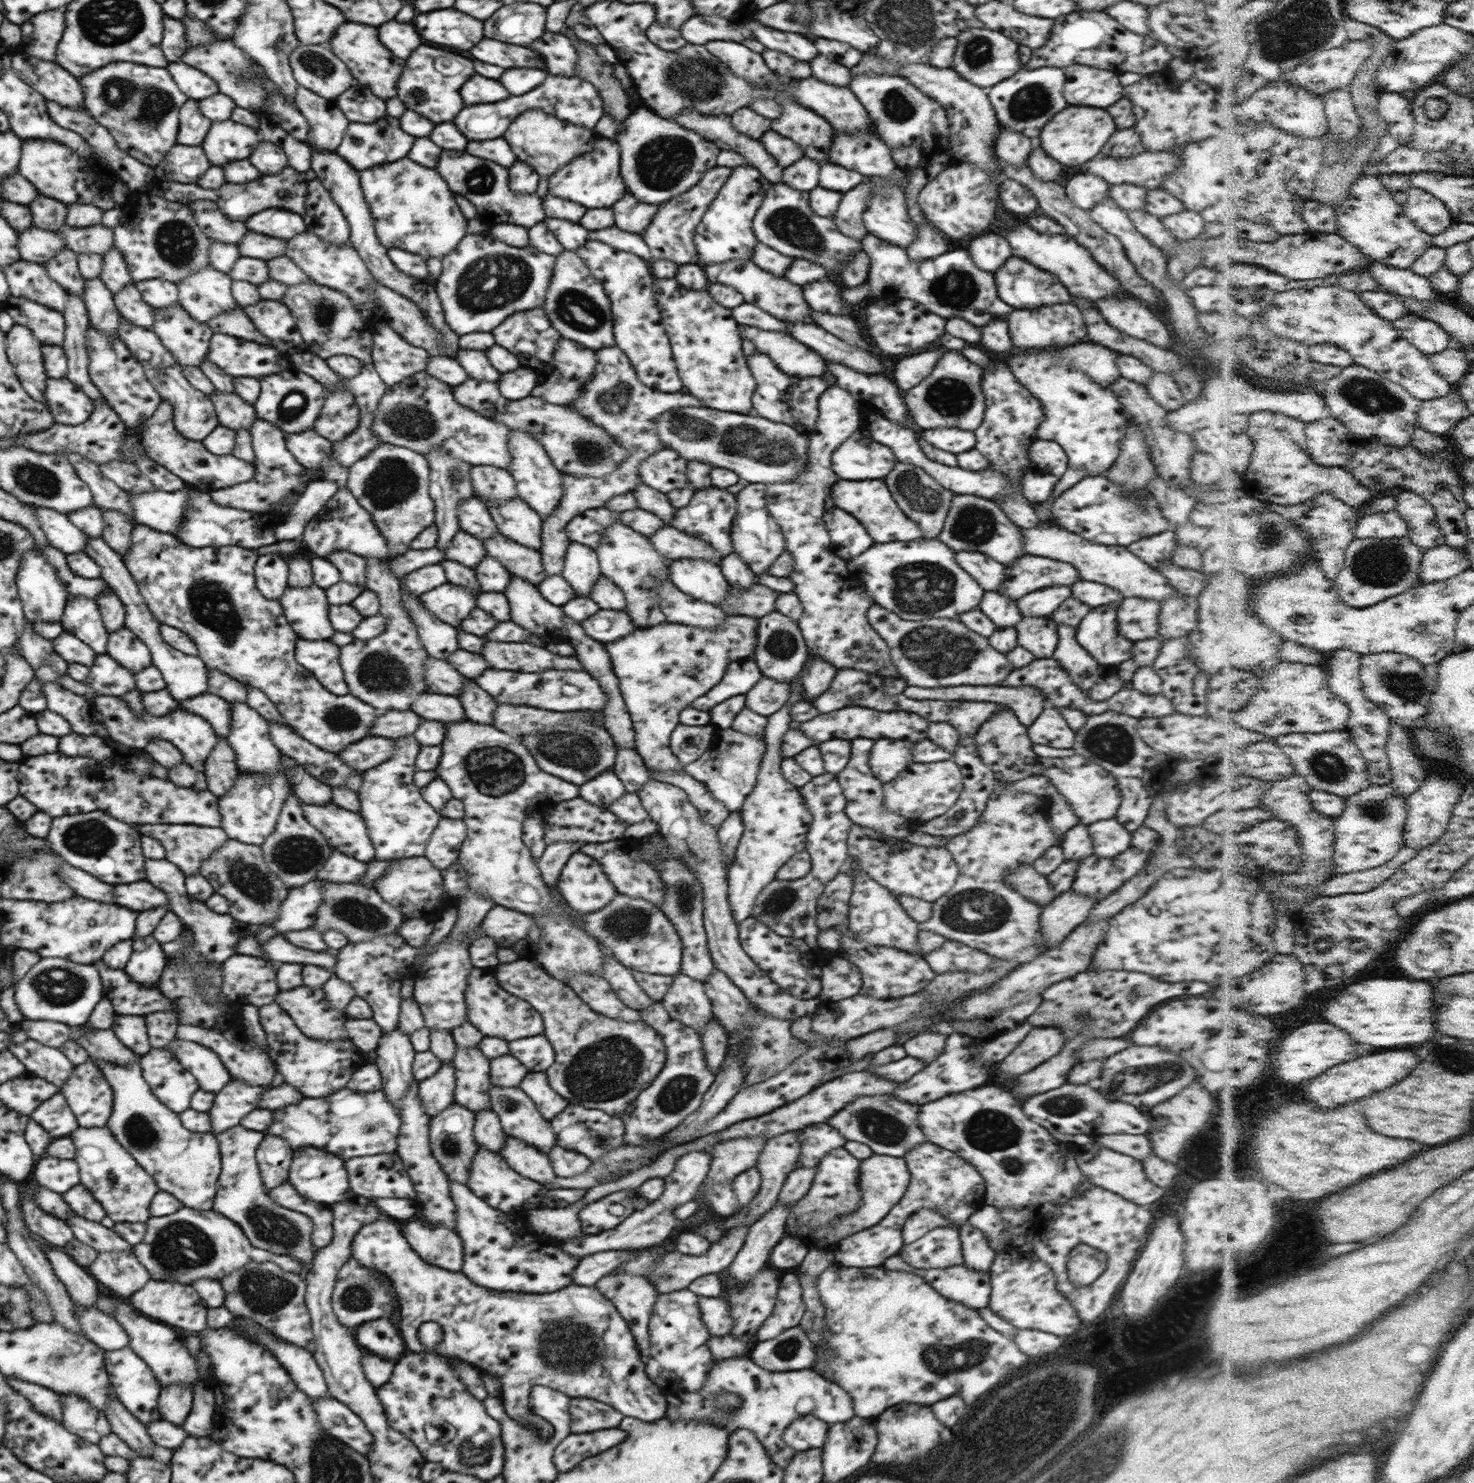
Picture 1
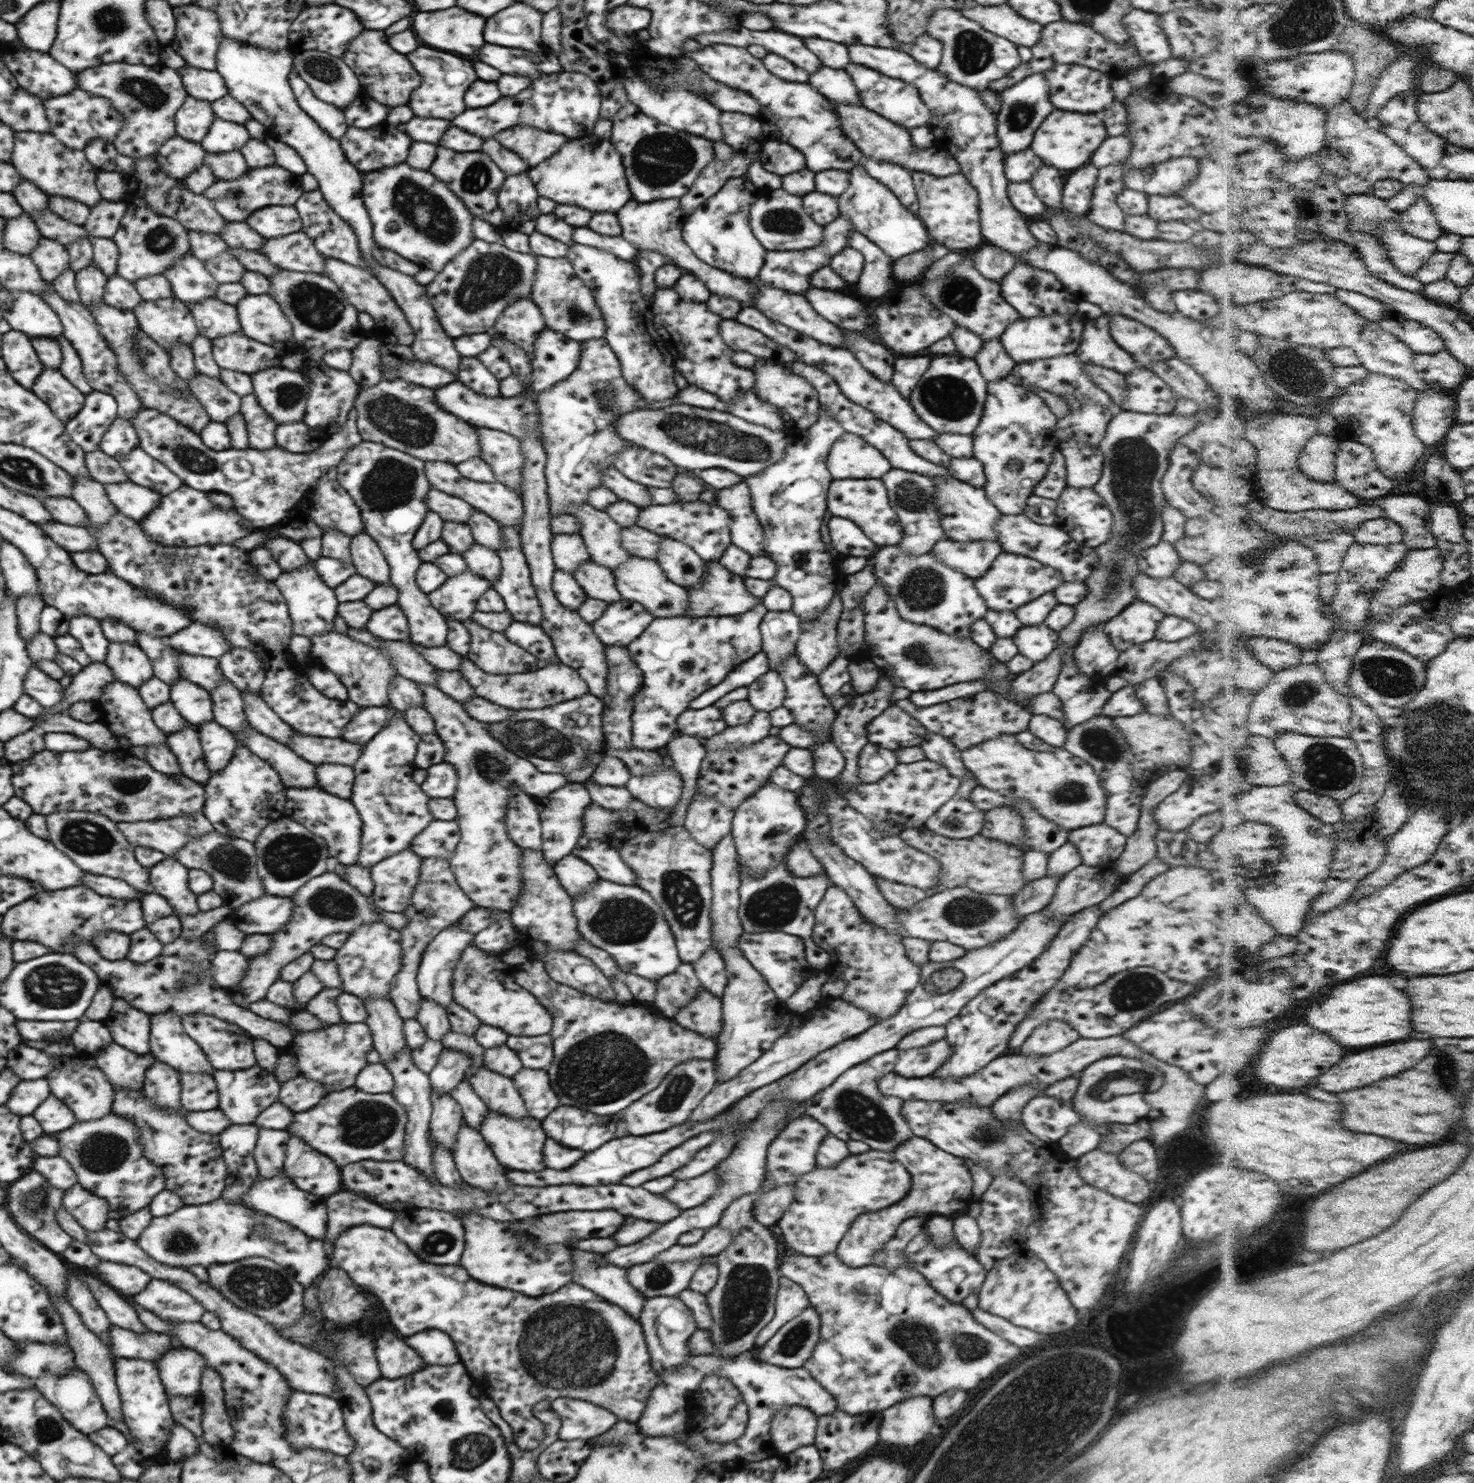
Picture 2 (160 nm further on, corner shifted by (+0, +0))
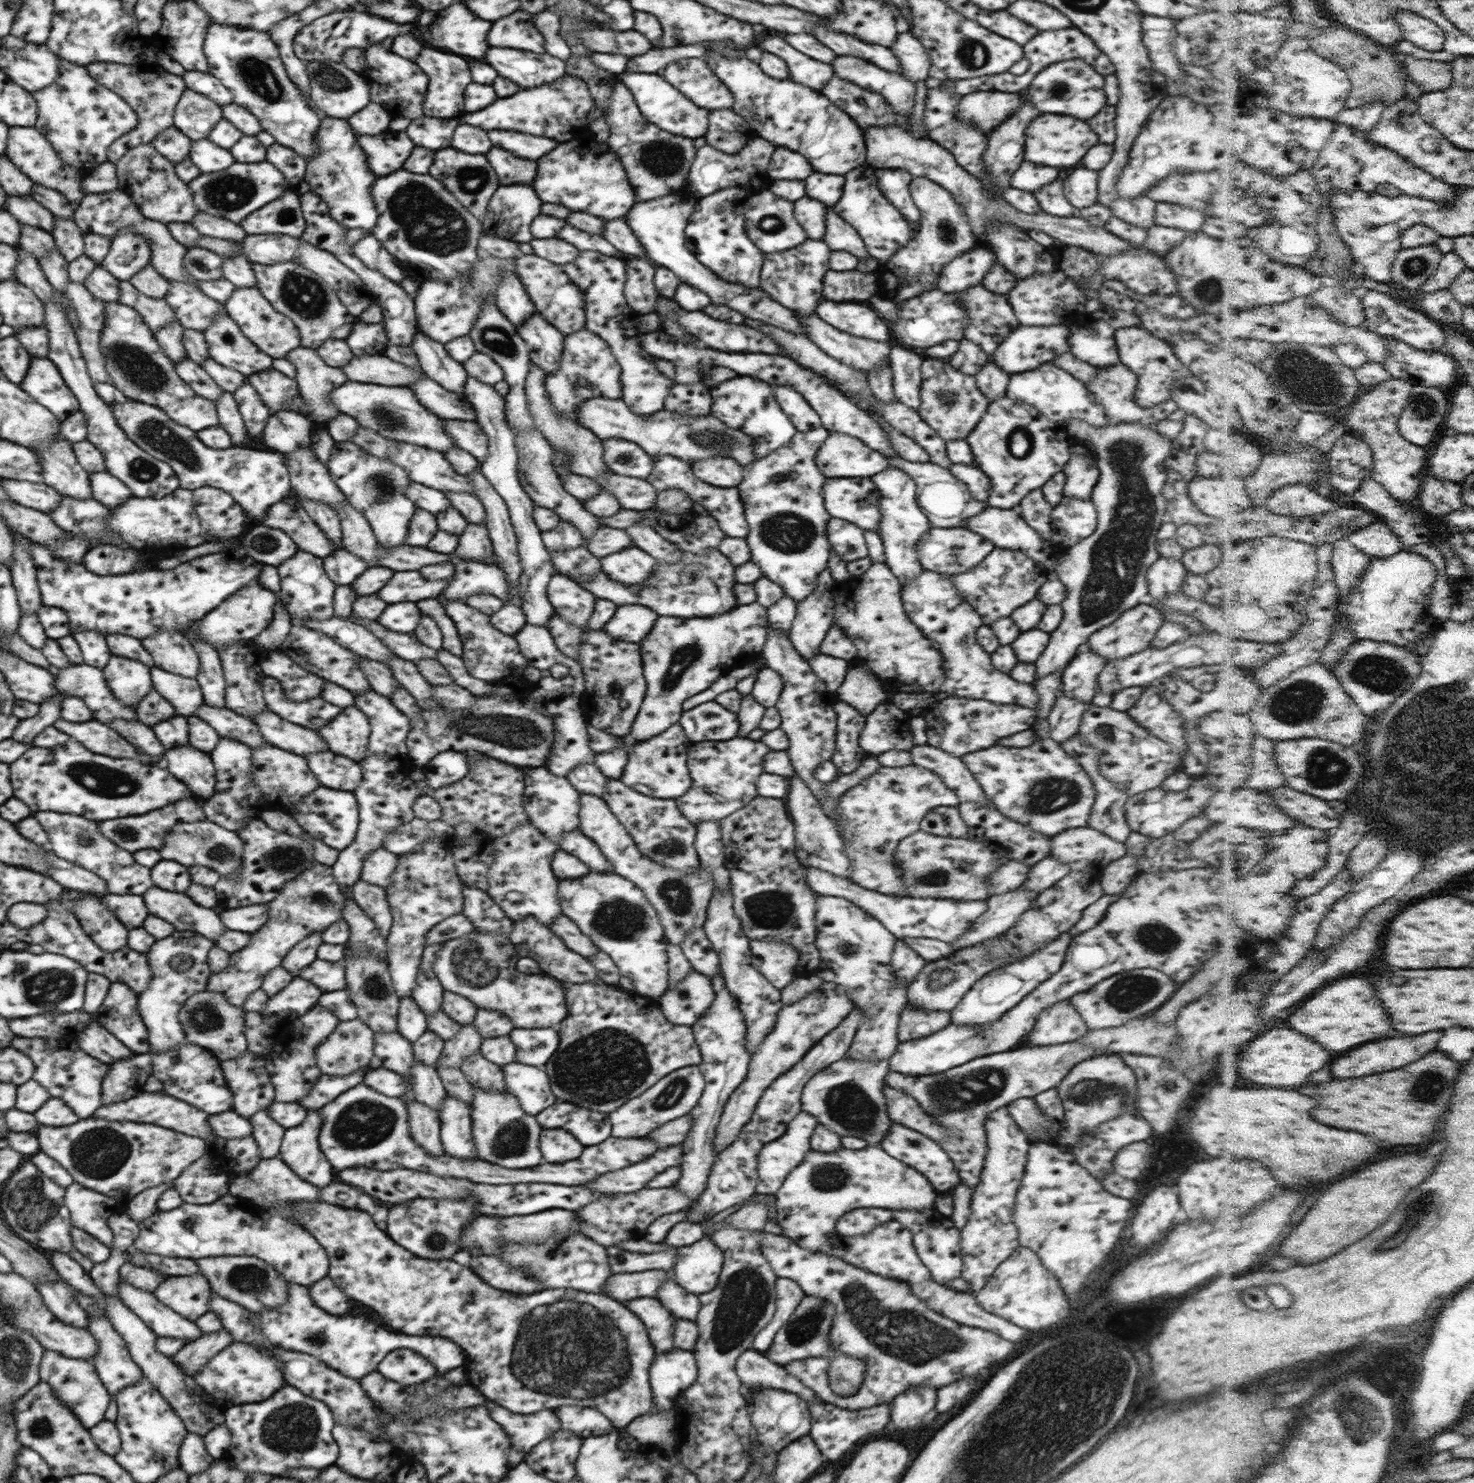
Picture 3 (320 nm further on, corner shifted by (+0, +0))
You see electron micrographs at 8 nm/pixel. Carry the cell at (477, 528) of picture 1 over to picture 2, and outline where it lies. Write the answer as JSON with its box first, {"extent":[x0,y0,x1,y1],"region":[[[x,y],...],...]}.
{"extent":[425,487,474,524],"region":[[[434,487],[426,493],[425,503],[430,511],[439,514],[444,521],[467,524],[467,520],[474,510],[471,504],[464,502],[461,498],[446,494]]]}

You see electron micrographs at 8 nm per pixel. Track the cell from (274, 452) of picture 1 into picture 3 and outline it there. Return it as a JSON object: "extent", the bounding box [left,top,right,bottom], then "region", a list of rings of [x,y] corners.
{"extent":[233,380,272,437],"region":[[[246,380],[233,392],[233,395],[238,403],[240,415],[244,420],[248,434],[252,437],[263,434],[272,412],[262,402],[256,389]]]}

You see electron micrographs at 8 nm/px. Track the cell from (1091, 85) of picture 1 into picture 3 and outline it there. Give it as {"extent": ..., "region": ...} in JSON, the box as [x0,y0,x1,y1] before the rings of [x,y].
{"extent":[1020,60,1104,120],"region":[[[1066,60],[1060,64],[1052,64],[1044,68],[1028,88],[1020,92],[1030,96],[1034,100],[1034,108],[1040,112],[1052,112],[1052,114],[1066,114],[1080,120],[1088,120],[1096,116],[1104,108],[1104,78],[1102,74],[1094,72],[1092,66],[1088,66],[1082,60]]]}

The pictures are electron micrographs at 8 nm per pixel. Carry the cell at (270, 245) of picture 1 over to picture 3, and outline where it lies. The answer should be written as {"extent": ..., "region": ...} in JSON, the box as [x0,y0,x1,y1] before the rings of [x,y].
{"extent":[190,211,245,242],"region":[[[200,211],[200,214],[194,216],[190,225],[196,229],[199,234],[212,238],[221,238],[232,242],[243,242],[245,234],[244,229],[238,223],[232,223],[228,220],[211,216],[209,213]]]}

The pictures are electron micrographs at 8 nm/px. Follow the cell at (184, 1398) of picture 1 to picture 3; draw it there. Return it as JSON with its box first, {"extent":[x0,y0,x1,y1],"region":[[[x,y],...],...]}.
{"extent":[170,1329,233,1378],"region":[[[226,1329],[204,1333],[200,1338],[187,1342],[174,1356],[170,1357],[183,1373],[196,1378],[201,1368],[217,1353],[228,1347],[233,1338]]]}

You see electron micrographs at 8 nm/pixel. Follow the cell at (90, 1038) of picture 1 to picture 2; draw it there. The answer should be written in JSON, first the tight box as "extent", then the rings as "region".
{"extent":[92,1041,156,1091],"region":[[[114,1041],[92,1056],[115,1091],[119,1088],[143,1088],[145,1072],[156,1059],[150,1052],[136,1054]]]}

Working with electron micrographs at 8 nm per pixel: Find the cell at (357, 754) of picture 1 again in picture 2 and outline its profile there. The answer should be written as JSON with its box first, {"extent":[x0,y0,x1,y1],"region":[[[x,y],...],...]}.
{"extent":[287,731,365,766],"region":[[[294,731],[287,744],[296,755],[314,766],[320,764],[340,764],[352,766],[362,754],[365,744],[354,744],[343,738],[306,736]]]}

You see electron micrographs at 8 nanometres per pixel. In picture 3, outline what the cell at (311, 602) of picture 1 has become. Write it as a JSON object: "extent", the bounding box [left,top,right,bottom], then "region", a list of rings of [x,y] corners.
{"extent":[277,551,337,628],"region":[[[298,551],[277,566],[281,580],[281,601],[292,618],[292,626],[306,628],[308,620],[330,620],[334,617],[334,593],[337,584],[332,582],[323,565],[323,559]]]}

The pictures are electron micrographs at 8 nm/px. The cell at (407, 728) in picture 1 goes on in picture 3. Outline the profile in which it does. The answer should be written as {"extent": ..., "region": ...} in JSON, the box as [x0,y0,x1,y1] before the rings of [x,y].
{"extent":[316,705,371,762],"region":[[[354,705],[343,708],[332,721],[316,731],[332,753],[355,762],[364,759],[371,726],[366,714]]]}

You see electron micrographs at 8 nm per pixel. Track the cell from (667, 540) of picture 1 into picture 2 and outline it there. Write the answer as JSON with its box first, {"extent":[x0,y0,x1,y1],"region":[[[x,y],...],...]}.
{"extent":[621,524,664,560],"region":[[[634,524],[621,528],[621,547],[634,556],[657,560],[659,542],[664,537]]]}

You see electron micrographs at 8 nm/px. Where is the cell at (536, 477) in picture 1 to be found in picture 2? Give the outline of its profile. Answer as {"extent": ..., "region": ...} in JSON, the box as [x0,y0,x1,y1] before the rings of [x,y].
{"extent":[476,427,524,494],"region":[[[476,427],[481,453],[479,457],[489,464],[497,481],[521,494],[521,468],[524,462],[521,441],[501,430]]]}

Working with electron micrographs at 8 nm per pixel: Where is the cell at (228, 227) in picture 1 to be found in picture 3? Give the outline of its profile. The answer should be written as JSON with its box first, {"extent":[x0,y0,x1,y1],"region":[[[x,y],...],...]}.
{"extent":[115,143,200,225],"region":[[[151,143],[140,144],[126,152],[125,156],[118,159],[115,168],[118,174],[118,191],[128,195],[145,218],[165,225],[170,222],[190,224],[194,216],[200,214],[198,207],[194,205],[188,184],[176,175],[172,162],[161,156]]]}

